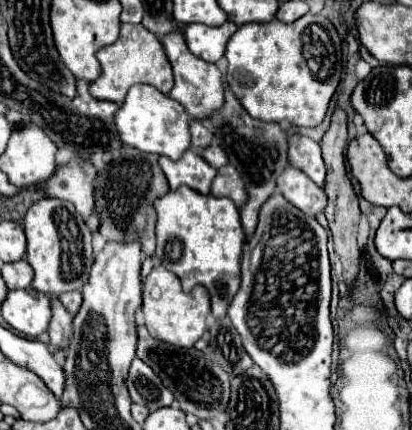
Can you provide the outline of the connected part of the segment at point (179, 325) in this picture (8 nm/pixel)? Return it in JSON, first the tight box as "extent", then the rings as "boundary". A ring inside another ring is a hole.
{"extent":[143,265,209,347],"boundary":[[[155,265],[153,271],[143,277],[143,317],[145,327],[155,339],[175,347],[191,347],[205,333],[209,311],[207,289],[197,285],[191,293],[183,293],[177,275],[167,271],[163,265]]]}

